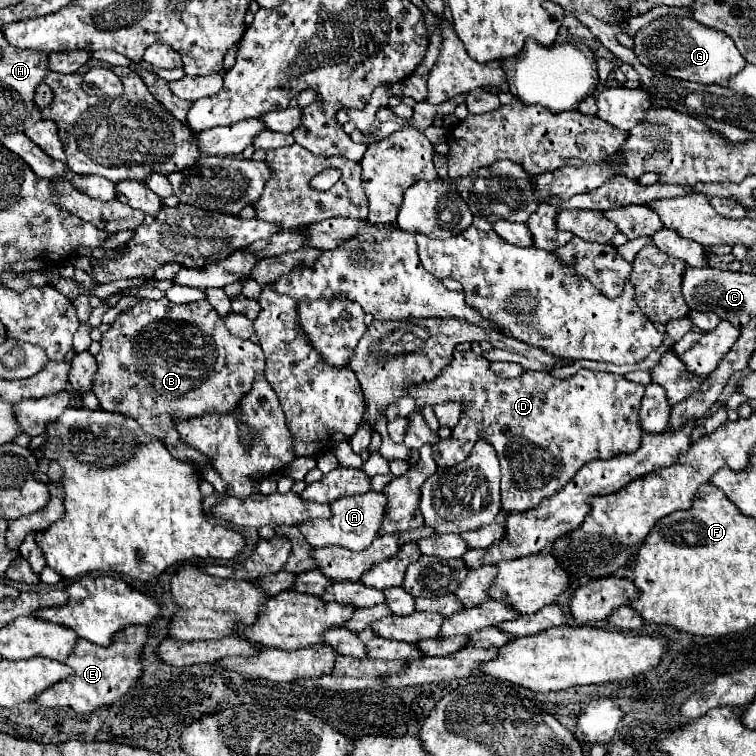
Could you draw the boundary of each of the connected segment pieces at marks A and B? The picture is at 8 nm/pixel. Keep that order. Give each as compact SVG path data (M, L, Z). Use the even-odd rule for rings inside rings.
M364 493L358 497L342 497L334 501L332 505L332 517L330 519L310 519L298 525L300 533L310 541L312 547L326 547L326 545L338 545L346 547L352 551L362 551L370 547L374 537L378 535L378 529L382 525L384 517L384 507L386 507L386 497L382 493Z
M164 297L158 301L144 299L128 313L120 315L116 323L106 333L102 333L100 347L102 349L96 355L98 373L94 375L94 393L100 401L100 407L110 413L114 411L134 417L142 425L142 429L150 433L150 437L166 445L172 457L190 461L198 469L210 465L210 459L202 457L202 453L198 453L196 449L190 449L190 445L186 445L182 437L178 437L178 431L174 429L176 421L202 417L206 413L234 413L234 409L238 409L238 401L242 401L242 397L250 393L254 377L264 371L262 347L252 343L250 339L234 337L232 333L228 333L222 317L208 301L176 305Z

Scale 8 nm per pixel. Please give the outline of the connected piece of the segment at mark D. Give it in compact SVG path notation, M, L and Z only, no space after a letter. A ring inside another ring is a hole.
M456 351L452 363L440 373L438 379L424 385L416 385L414 389L410 389L408 395L414 397L418 405L436 405L446 401L462 403L464 411L458 425L452 429L452 437L434 445L432 457L438 469L444 469L462 463L470 455L478 439L492 443L502 465L502 511L508 513L534 509L544 497L550 497L560 491L588 461L610 459L618 453L634 453L642 443L638 409L644 395L644 387L612 373L580 369L568 379L556 379L550 373L524 371L520 377L502 379L490 371L488 361L484 357L476 357L474 351Z

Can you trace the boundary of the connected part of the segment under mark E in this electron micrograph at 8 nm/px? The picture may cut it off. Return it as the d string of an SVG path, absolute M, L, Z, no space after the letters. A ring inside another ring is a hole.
M146 625L126 627L114 635L114 641L108 647L98 647L90 641L78 639L74 653L64 661L72 667L72 675L40 693L34 701L40 707L72 707L76 713L90 713L102 705L112 705L134 687L134 681L140 677L138 653L146 641Z

